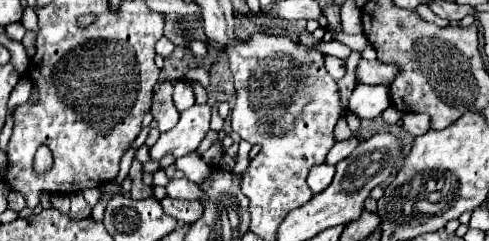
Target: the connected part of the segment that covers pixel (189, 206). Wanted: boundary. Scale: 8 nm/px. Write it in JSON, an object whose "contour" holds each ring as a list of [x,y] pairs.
{"contour":[[[166,196],[160,204],[162,204],[162,208],[168,216],[172,216],[172,218],[184,222],[184,224],[196,222],[202,216],[202,210],[204,210],[202,202],[198,202],[198,200],[186,202],[186,200],[174,200],[170,196]]]}

